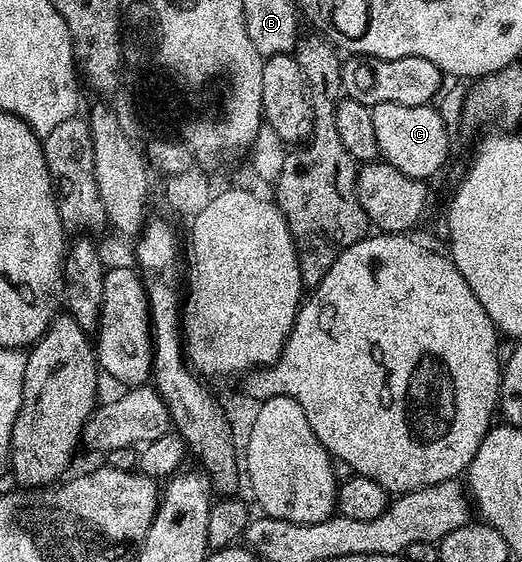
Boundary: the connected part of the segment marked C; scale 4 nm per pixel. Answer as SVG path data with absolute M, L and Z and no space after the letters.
M390 103L375 105L371 110L378 156L407 177L432 180L432 175L449 159L449 131L442 112L433 105L416 107Z

